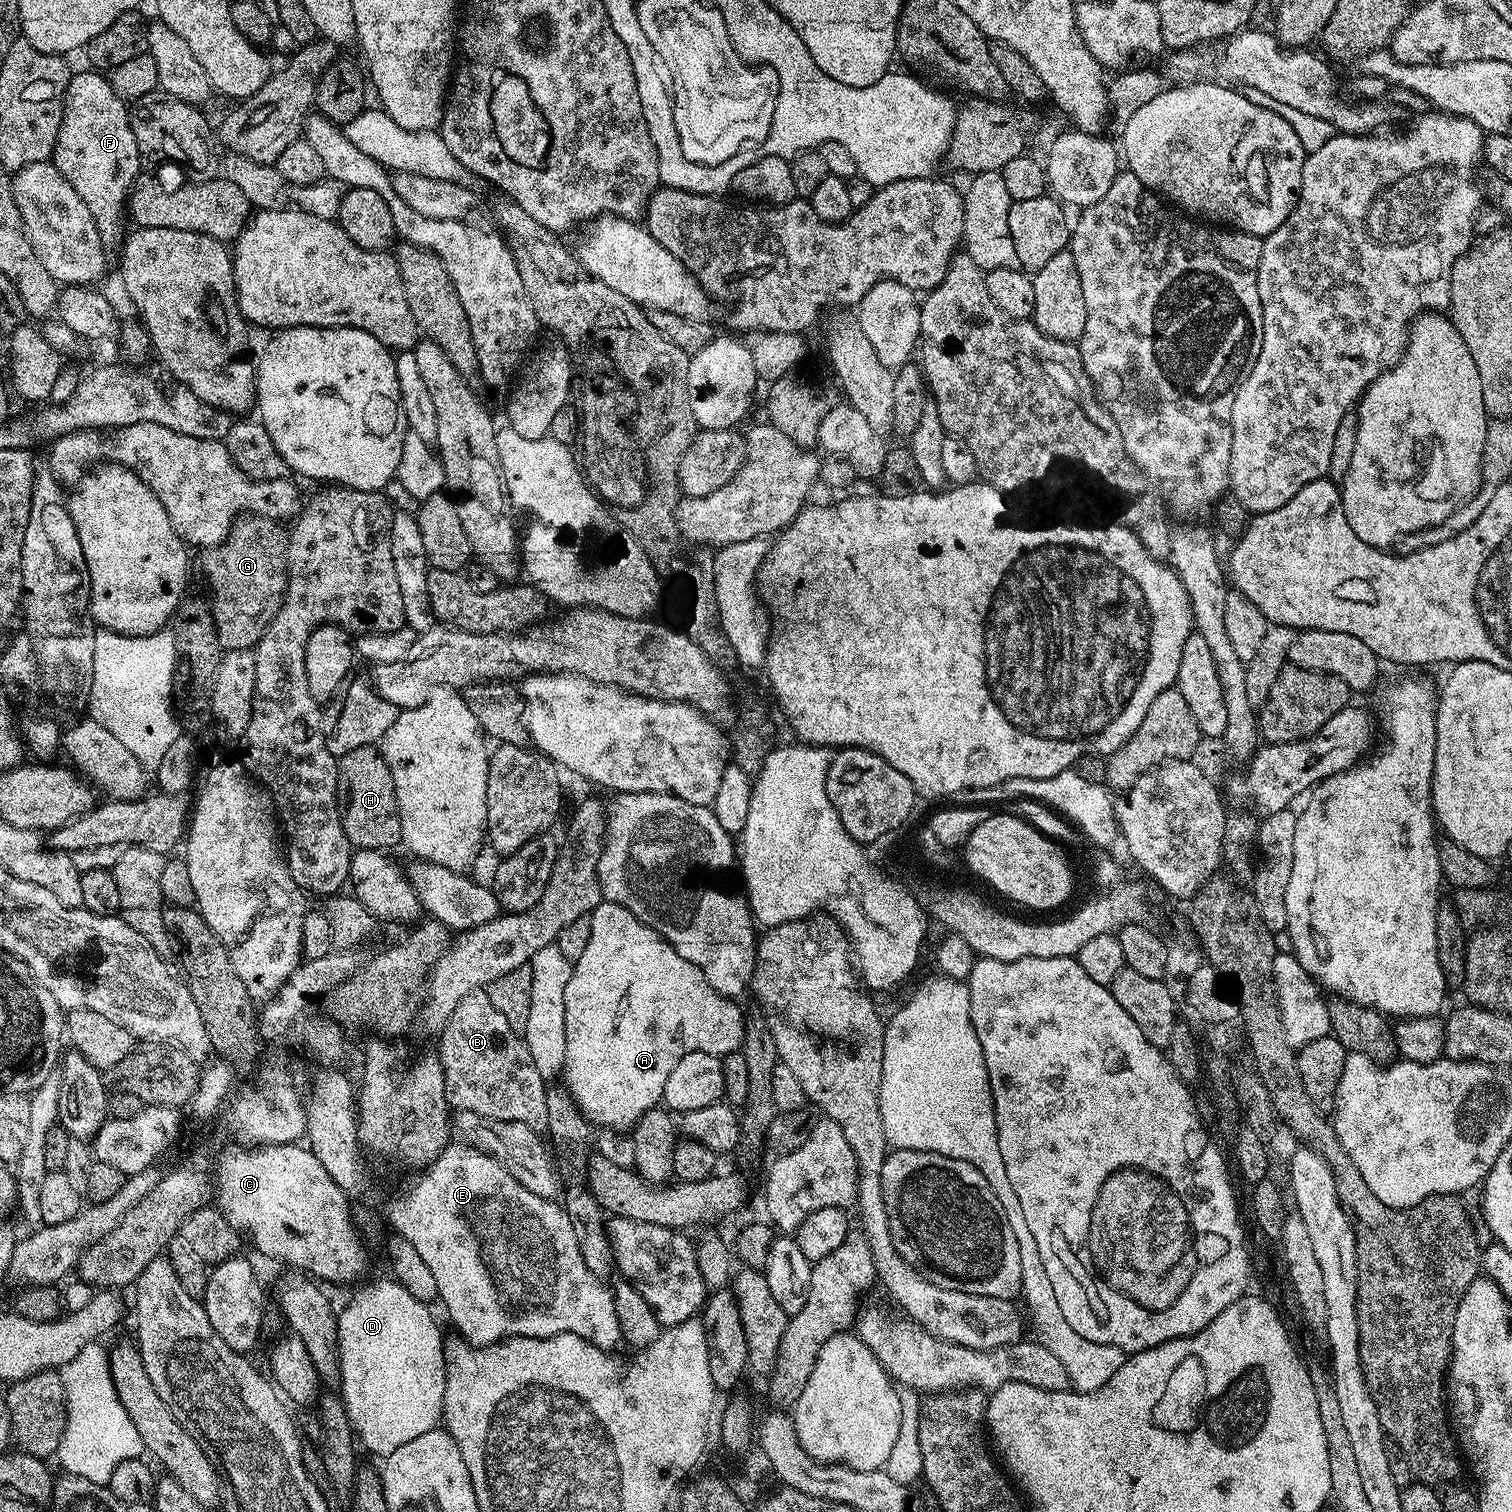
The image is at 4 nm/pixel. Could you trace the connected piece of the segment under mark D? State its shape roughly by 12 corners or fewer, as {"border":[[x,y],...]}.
{"border":[[395,1279],[337,1315],[339,1395],[386,1458],[441,1423],[444,1341]]}

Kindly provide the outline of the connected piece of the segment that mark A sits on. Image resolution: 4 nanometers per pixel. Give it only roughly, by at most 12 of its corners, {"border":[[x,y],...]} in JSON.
{"border":[[602,902],[566,982],[562,1084],[628,1130],[746,1012]]}

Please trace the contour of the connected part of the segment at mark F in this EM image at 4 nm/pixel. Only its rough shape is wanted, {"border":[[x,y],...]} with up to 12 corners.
{"border":[[107,75],[68,83],[52,160],[102,242],[126,235],[141,175],[129,105]]}

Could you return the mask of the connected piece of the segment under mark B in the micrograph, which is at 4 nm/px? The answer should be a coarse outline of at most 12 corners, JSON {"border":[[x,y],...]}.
{"border":[[487,991],[438,1043],[449,1109],[547,1129],[546,1082]]}

